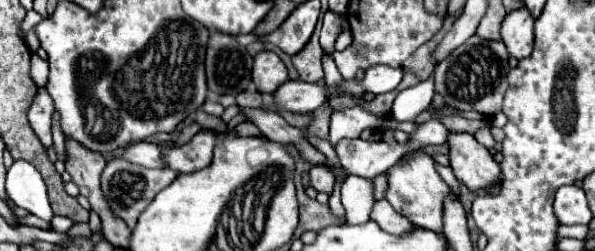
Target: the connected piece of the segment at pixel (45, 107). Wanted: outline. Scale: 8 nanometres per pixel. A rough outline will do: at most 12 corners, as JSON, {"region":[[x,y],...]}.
{"region":[[40,88],[28,120],[44,146],[52,144],[52,96]]}

